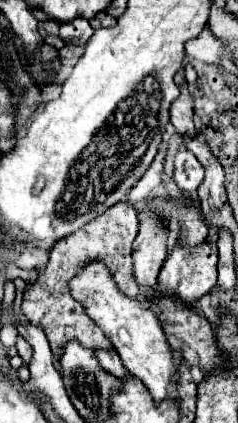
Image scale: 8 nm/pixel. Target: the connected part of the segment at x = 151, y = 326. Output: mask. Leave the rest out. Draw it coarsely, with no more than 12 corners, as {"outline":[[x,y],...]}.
{"outline":[[100,260],[70,294],[124,368],[164,400],[172,364],[156,314],[122,294]]}

